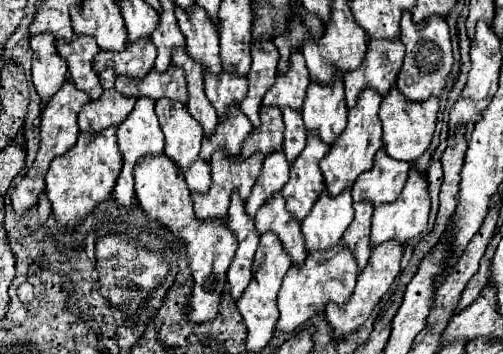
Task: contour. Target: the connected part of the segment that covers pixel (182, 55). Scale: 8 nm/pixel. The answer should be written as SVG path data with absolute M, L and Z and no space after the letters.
M174 48L174 56L172 62L178 64L180 68L184 68L186 72L186 82L188 82L188 102L186 108L192 114L192 118L196 118L202 128L204 134L212 134L216 124L218 124L218 116L210 104L210 100L204 94L204 80L202 80L202 68L198 68L198 64L194 64L194 60L190 60L190 54L186 52L186 48Z

